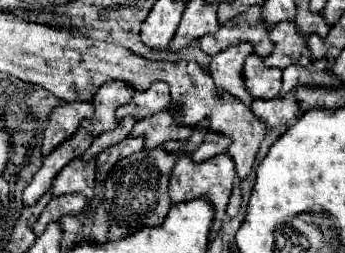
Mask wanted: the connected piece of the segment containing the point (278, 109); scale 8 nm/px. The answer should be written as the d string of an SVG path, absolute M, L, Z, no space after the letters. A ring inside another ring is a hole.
M290 91L286 97L276 99L254 99L252 107L256 117L260 117L266 127L278 127L284 129L292 125L300 115L300 103L296 101L296 91Z

